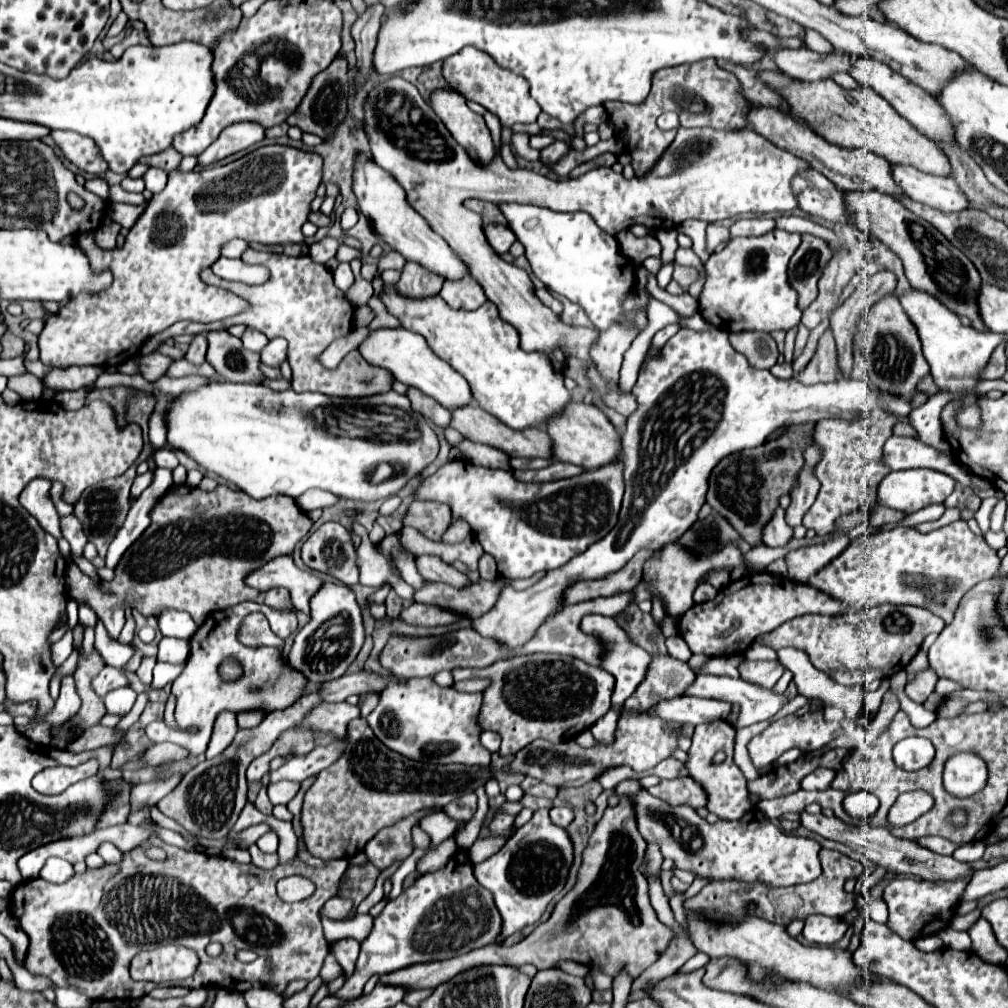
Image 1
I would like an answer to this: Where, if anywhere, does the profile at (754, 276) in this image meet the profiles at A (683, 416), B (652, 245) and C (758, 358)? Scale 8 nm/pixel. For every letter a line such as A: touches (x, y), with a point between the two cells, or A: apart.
A: touches (721, 329)
B: apart
C: touches (751, 330)

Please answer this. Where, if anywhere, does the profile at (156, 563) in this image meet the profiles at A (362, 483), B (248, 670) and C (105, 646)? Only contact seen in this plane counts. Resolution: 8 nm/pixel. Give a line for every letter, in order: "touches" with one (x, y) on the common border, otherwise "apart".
A: touches (258, 498)
B: touches (248, 601)
C: touches (106, 629)

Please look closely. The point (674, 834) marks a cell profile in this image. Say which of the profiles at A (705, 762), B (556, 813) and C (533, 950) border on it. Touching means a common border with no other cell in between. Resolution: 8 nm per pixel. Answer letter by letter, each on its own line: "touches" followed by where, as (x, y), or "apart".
A: touches (737, 819)
B: apart
C: touches (636, 817)

